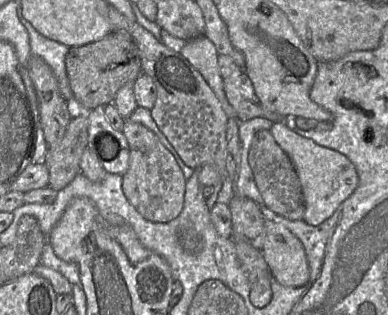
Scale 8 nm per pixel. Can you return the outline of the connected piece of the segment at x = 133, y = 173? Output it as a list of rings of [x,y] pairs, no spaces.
[[[125,119],[122,130],[129,144],[129,167],[122,176],[122,190],[128,202],[146,220],[167,223],[181,213],[186,179],[174,156],[159,138],[145,126]]]

